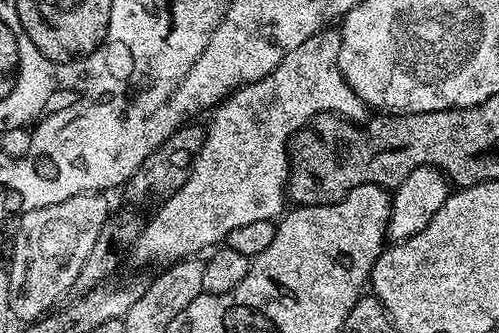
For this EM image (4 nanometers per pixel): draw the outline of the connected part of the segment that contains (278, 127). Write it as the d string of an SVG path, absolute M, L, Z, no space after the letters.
M325 29L319 31L314 37L310 37L310 41L306 41L302 45L298 45L298 49L294 49L294 53L290 53L282 61L282 65L278 65L278 69L274 69L266 77L262 77L253 83L247 83L245 87L239 87L232 95L228 96L223 103L219 104L211 112L210 118L212 120L206 123L206 130L204 133L204 144L202 149L196 155L196 159L192 162L192 172L190 177L186 177L186 185L175 188L171 192L172 195L160 208L156 211L156 216L153 217L149 223L145 222L140 228L140 235L136 238L136 242L132 244L130 252L131 258L137 259L140 263L160 263L159 265L171 265L179 263L181 259L191 259L199 256L199 251L207 252L209 249L215 248L217 245L223 244L229 233L233 229L238 229L242 225L247 225L253 221L266 221L271 219L273 221L279 220L285 214L286 206L284 207L284 195L286 199L286 188L288 185L288 169L290 160L288 157L288 144L296 132L301 131L302 128L307 127L312 122L315 115L323 115L331 113L339 115L349 121L360 121L366 112L366 104L359 99L354 93L354 89L342 77L342 73L338 69L338 49L340 48L340 32L336 29Z

